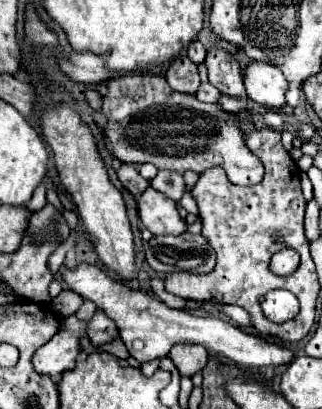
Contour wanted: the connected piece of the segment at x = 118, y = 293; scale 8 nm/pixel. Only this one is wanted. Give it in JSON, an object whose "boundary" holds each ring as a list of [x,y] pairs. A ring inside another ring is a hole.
{"boundary":[[[80,263],[74,269],[62,265],[58,275],[74,293],[96,303],[96,307],[102,309],[116,323],[116,327],[120,331],[120,339],[124,341],[128,353],[134,359],[138,359],[140,363],[166,357],[170,353],[170,349],[178,343],[202,345],[210,353],[228,357],[230,361],[234,361],[236,365],[240,365],[244,369],[284,365],[284,363],[290,363],[294,357],[290,349],[268,343],[268,341],[232,325],[230,321],[224,321],[218,315],[200,317],[188,309],[172,309],[172,307],[164,305],[160,299],[148,295],[146,291],[136,291],[136,289],[122,285],[120,281],[110,279],[100,267],[96,267],[92,263]]]}

